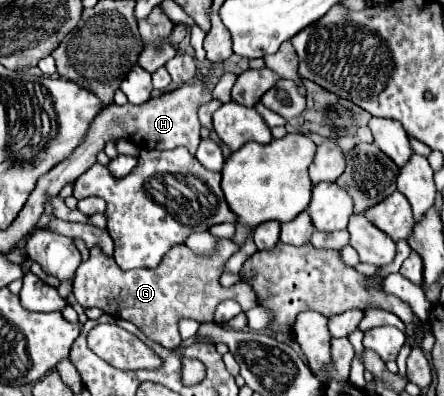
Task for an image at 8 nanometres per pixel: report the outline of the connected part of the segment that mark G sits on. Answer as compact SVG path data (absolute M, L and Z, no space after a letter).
M220 239L216 257L196 257L196 253L192 253L192 249L182 243L174 245L156 269L122 271L116 265L114 257L108 257L100 247L92 247L90 259L84 261L76 271L74 297L82 307L98 307L116 319L130 321L140 327L140 331L148 339L160 343L166 349L174 349L182 343L182 339L178 337L180 319L188 317L200 323L214 321L216 305L224 299L238 301L244 311L256 305L256 295L248 285L236 283L224 289L218 281L224 271L224 263L238 249L240 247L234 245L230 239Z

